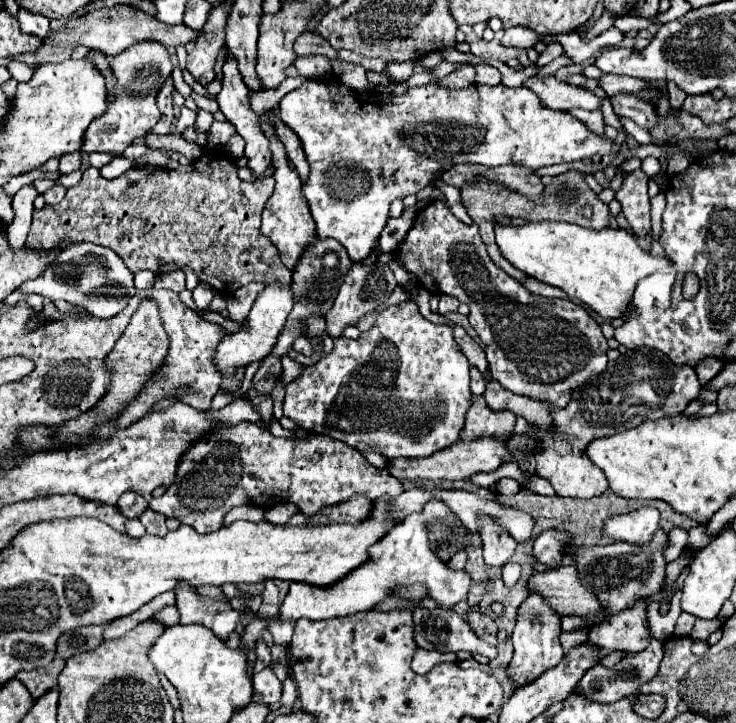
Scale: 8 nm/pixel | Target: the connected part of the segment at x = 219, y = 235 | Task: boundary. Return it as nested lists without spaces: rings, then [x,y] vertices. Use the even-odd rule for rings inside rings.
[[[189,126],[181,134],[187,142],[195,142],[201,148],[201,156],[191,164],[179,164],[175,170],[155,168],[155,166],[135,166],[129,168],[119,178],[107,180],[95,168],[87,168],[77,186],[67,188],[67,196],[59,204],[45,204],[43,210],[35,210],[33,224],[27,236],[27,246],[37,250],[51,250],[63,240],[71,242],[91,242],[107,246],[123,258],[131,272],[153,270],[155,274],[183,270],[191,266],[199,274],[199,282],[211,284],[219,294],[229,296],[237,288],[251,282],[275,284],[281,276],[281,286],[291,284],[291,270],[279,258],[277,248],[261,234],[261,210],[269,196],[273,194],[275,178],[265,176],[255,182],[243,182],[237,176],[237,162],[223,156],[223,150],[207,148],[209,134],[199,132],[195,126]]]

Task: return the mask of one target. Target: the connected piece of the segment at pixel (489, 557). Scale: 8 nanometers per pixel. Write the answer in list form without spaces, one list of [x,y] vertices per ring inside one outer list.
[[[479,516],[479,536],[483,540],[483,558],[489,566],[503,566],[511,560],[515,540],[491,516]]]

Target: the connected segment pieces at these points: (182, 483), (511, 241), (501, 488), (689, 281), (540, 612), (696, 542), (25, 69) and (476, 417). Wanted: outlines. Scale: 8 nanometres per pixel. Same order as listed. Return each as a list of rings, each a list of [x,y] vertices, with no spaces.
[[[245,420],[235,426],[215,424],[211,432],[207,432],[203,438],[191,444],[179,458],[177,480],[167,488],[167,492],[161,498],[153,498],[149,502],[149,508],[165,514],[167,518],[177,518],[183,524],[193,526],[199,534],[209,534],[221,528],[223,518],[231,508],[241,504],[263,504],[271,508],[279,502],[291,502],[291,504],[297,504],[297,508],[305,516],[311,516],[323,506],[339,504],[359,492],[375,500],[385,494],[391,498],[397,498],[401,496],[401,492],[405,492],[405,488],[401,480],[391,476],[387,470],[379,470],[373,464],[369,464],[357,448],[345,442],[333,440],[331,436],[309,434],[307,438],[297,438],[297,436],[277,438],[265,426]]]
[[[527,222],[523,226],[499,224],[499,228],[495,228],[495,240],[499,244],[501,254],[515,268],[523,270],[531,278],[537,278],[545,284],[559,286],[561,290],[569,294],[569,298],[585,302],[601,318],[607,318],[607,320],[625,316],[631,310],[631,298],[633,298],[635,284],[641,278],[651,276],[655,270],[659,270],[659,264],[667,264],[665,258],[655,258],[649,252],[645,252],[639,246],[635,234],[631,234],[629,230],[621,230],[621,228],[605,228],[605,230],[595,232],[595,230],[587,230],[577,224],[569,224],[569,222]]]
[[[503,478],[497,482],[497,494],[503,494],[503,496],[513,496],[521,490],[521,484],[517,480],[511,480],[511,478]]]
[[[687,274],[683,282],[683,296],[693,298],[699,292],[699,278],[695,274]]]
[[[529,592],[525,602],[519,606],[517,626],[511,636],[515,646],[515,656],[509,666],[509,676],[515,680],[517,686],[523,686],[539,678],[547,668],[553,668],[561,662],[563,648],[559,642],[559,634],[561,634],[561,614],[555,608],[551,608],[541,594]]]
[[[695,526],[695,528],[689,530],[689,542],[687,542],[687,546],[699,550],[699,548],[703,548],[705,544],[709,544],[711,538],[713,538],[713,536],[707,536],[707,528],[705,528],[705,526]]]
[[[15,58],[9,60],[7,70],[11,72],[11,76],[13,76],[17,82],[27,82],[27,80],[33,76],[33,68],[27,66],[27,64],[23,64],[23,62],[17,62]]]
[[[473,396],[467,410],[467,422],[461,432],[461,440],[475,440],[485,436],[507,438],[515,426],[515,414],[511,410],[491,410],[483,396]]]

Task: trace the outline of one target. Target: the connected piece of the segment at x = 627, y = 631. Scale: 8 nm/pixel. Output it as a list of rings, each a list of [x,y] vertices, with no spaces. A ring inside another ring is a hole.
[[[641,598],[633,608],[625,608],[615,614],[609,622],[595,624],[589,632],[589,642],[601,648],[603,656],[611,650],[625,650],[627,654],[647,648],[653,634],[647,618],[649,600]]]

